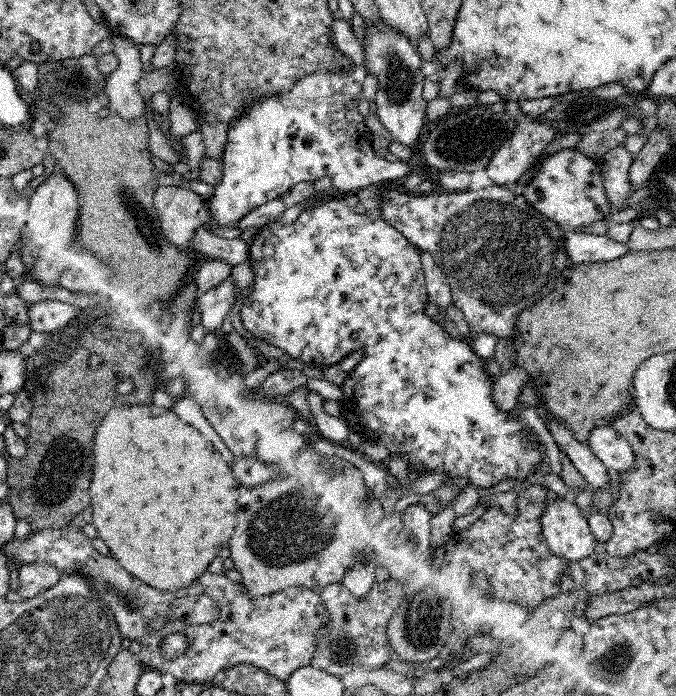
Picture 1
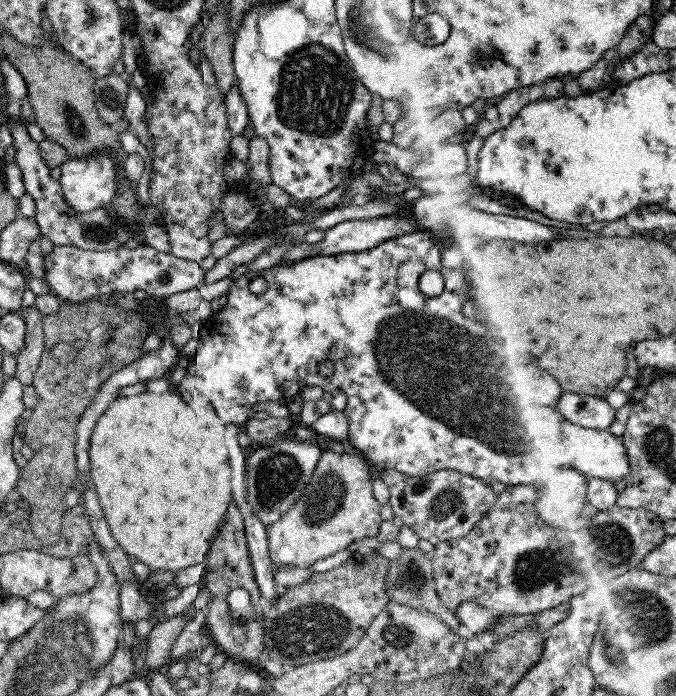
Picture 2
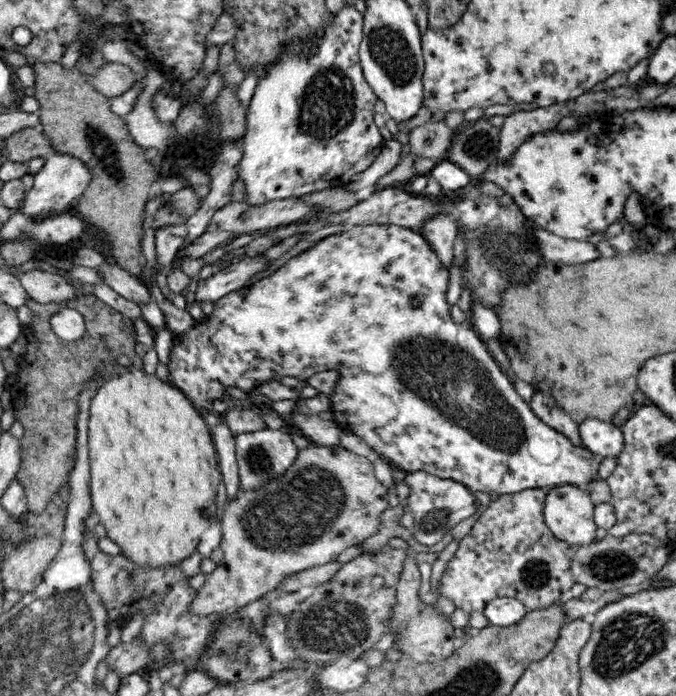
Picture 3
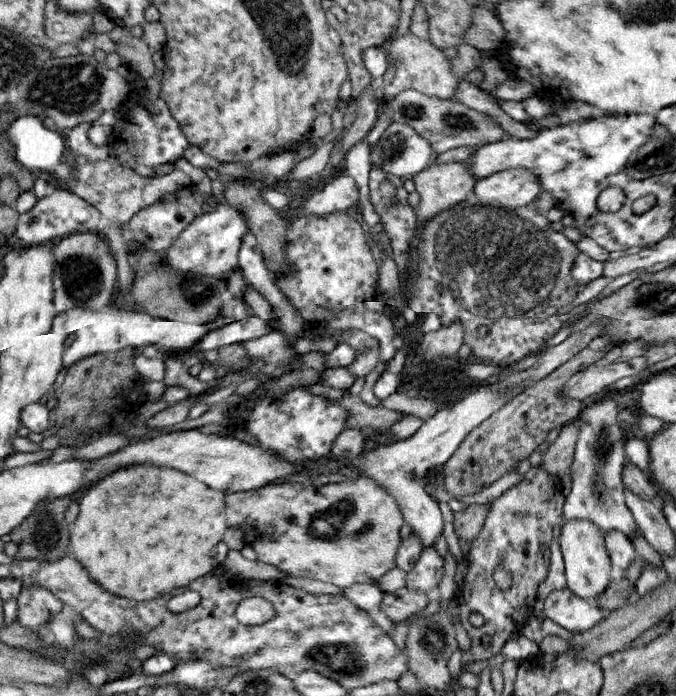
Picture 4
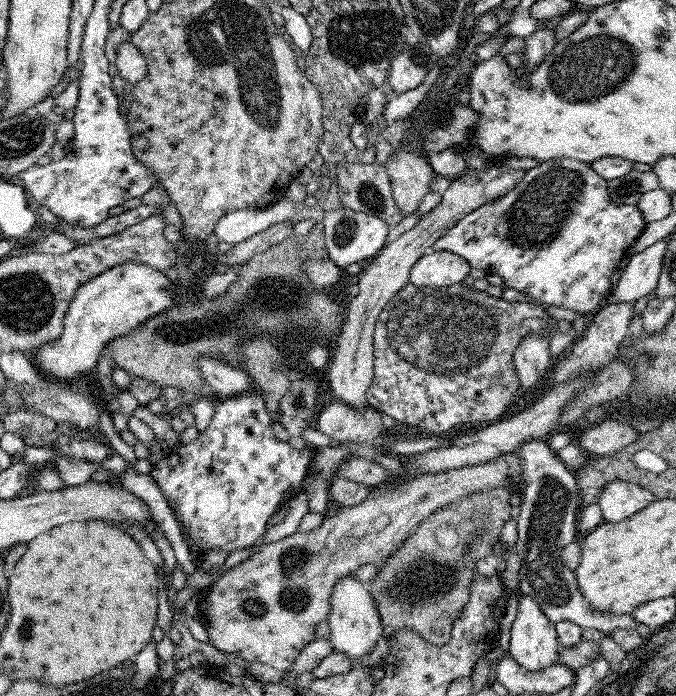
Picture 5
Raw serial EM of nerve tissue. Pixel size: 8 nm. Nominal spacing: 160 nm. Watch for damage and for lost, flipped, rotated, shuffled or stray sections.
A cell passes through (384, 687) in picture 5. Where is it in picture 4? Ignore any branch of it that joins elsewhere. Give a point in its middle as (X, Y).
(519, 530)

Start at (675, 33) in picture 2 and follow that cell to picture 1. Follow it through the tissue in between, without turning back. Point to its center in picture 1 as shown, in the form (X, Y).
(673, 82)

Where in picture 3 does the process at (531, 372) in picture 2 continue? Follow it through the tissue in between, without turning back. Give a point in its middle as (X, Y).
(542, 406)

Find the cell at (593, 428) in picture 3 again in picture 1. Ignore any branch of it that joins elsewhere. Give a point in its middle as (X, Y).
(615, 454)

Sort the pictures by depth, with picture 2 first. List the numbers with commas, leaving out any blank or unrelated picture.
2, 3, 1, 4, 5

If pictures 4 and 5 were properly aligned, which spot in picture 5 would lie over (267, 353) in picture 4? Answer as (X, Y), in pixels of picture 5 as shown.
(206, 401)

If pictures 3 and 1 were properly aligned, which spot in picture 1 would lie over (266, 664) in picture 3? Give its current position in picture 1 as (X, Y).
(268, 667)

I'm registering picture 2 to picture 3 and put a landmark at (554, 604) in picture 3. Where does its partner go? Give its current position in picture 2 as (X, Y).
(556, 610)

